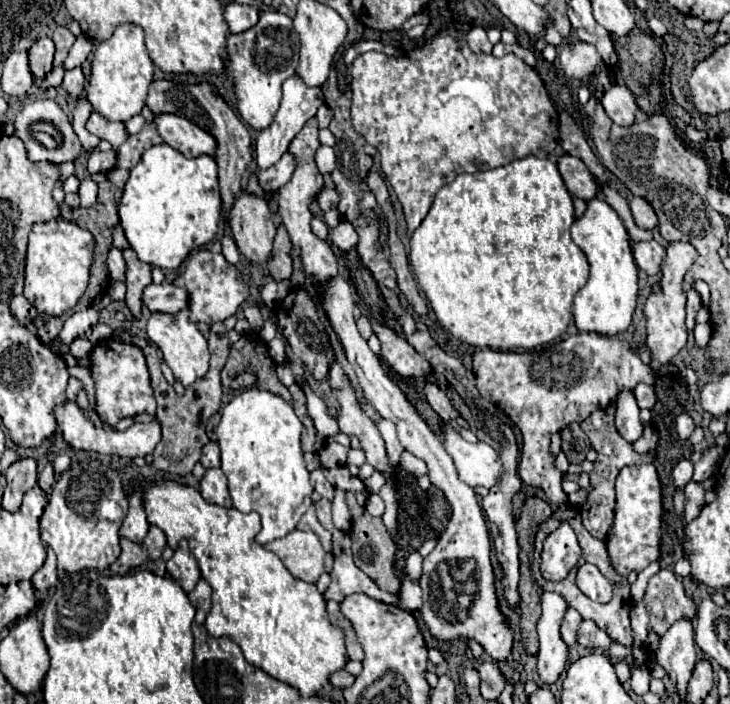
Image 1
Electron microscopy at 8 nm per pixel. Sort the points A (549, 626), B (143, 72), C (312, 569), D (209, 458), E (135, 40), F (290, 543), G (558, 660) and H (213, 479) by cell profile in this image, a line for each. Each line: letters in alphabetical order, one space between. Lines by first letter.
A G
B E
C F
D
H

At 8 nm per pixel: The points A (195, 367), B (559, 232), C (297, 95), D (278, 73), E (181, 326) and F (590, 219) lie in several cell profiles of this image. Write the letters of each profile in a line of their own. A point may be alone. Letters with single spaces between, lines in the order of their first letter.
A E
B
C
D
F

